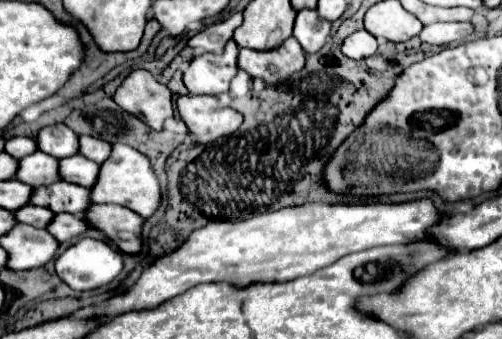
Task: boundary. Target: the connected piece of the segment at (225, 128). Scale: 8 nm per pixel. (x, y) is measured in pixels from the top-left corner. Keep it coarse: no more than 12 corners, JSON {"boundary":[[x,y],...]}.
{"boundary":[[217,96],[177,98],[195,144],[229,136],[243,122]]}

